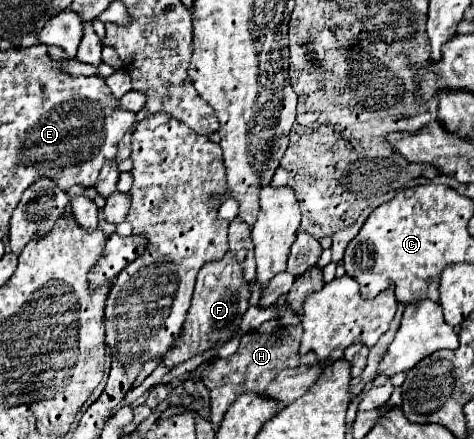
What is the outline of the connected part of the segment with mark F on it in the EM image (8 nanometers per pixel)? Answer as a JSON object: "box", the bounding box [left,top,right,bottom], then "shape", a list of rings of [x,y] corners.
{"box":[161,252,251,370],"shape":[[[227,252],[225,258],[207,262],[197,274],[193,300],[191,300],[191,308],[187,312],[183,330],[181,330],[179,338],[173,342],[173,346],[169,348],[169,352],[161,356],[161,364],[167,370],[171,370],[171,368],[179,366],[181,362],[211,350],[215,344],[231,340],[233,332],[241,326],[243,314],[249,308],[249,298],[251,298],[251,286],[243,278],[243,266],[237,262],[235,254]]]}

